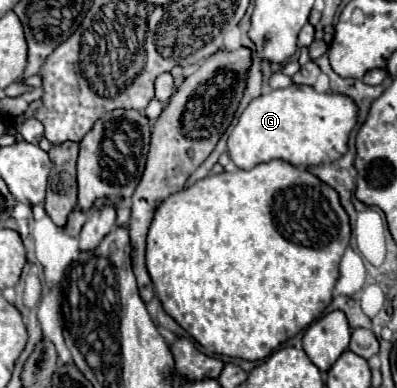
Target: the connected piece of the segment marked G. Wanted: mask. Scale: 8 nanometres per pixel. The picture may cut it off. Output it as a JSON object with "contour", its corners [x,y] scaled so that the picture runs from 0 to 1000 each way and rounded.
{"contour":[[[725,222],[680,232],[625,268],[594,330],[574,351],[584,418],[630,438],[655,418],[715,412],[736,428],[801,428],[861,407],[877,387],[877,351],[897,320],[902,278],[877,247],[801,242],[786,222]]]}

